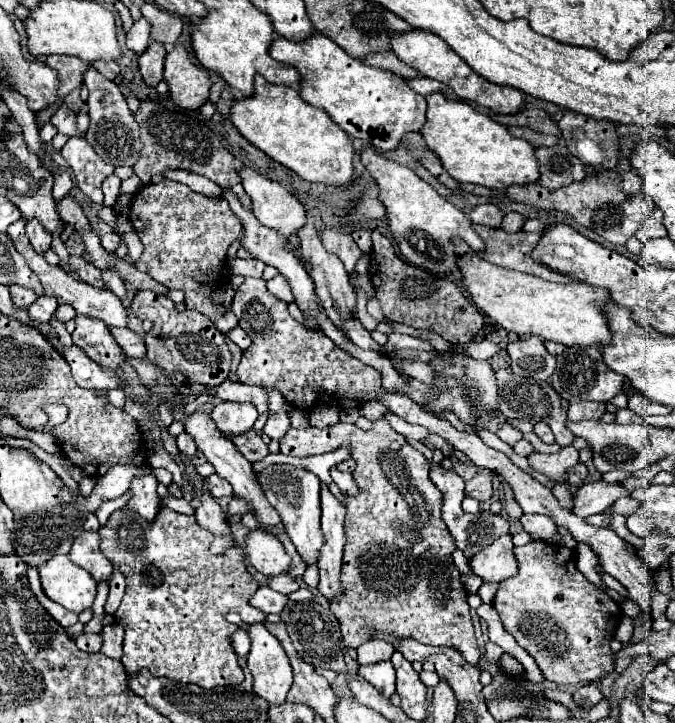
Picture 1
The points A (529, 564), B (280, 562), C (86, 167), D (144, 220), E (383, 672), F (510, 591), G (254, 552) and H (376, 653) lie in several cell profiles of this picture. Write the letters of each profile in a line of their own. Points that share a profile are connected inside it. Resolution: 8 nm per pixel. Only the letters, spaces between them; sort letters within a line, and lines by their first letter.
A F
B G
C
D
E
H

